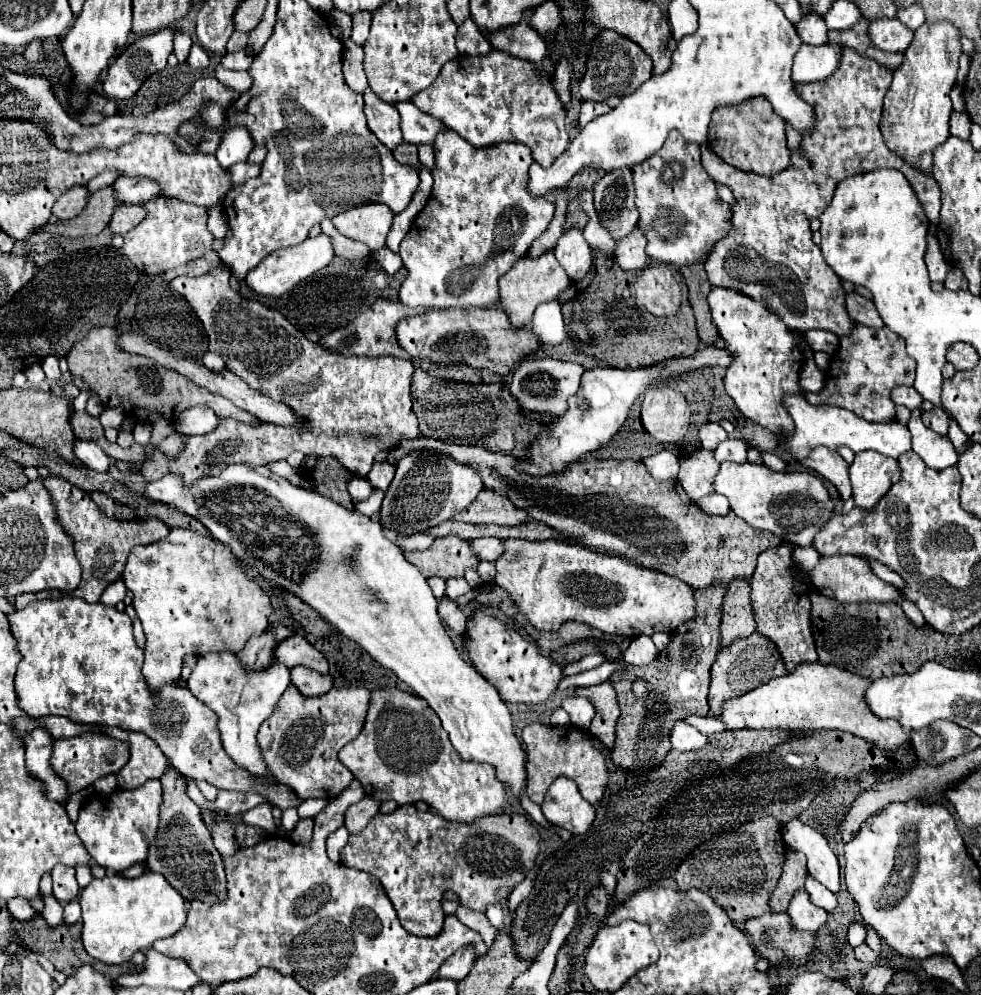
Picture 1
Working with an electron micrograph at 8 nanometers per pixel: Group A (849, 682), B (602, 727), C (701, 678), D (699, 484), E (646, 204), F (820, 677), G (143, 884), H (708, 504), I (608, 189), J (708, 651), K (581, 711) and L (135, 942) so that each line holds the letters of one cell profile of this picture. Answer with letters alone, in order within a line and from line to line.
A F
B
C J
D
E
G L
H
I
K

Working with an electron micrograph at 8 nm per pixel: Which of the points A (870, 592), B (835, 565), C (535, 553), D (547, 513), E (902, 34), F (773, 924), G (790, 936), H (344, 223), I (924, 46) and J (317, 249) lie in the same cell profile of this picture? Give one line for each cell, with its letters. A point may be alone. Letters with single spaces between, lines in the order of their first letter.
A B
C
D
E
F G
H
I
J

